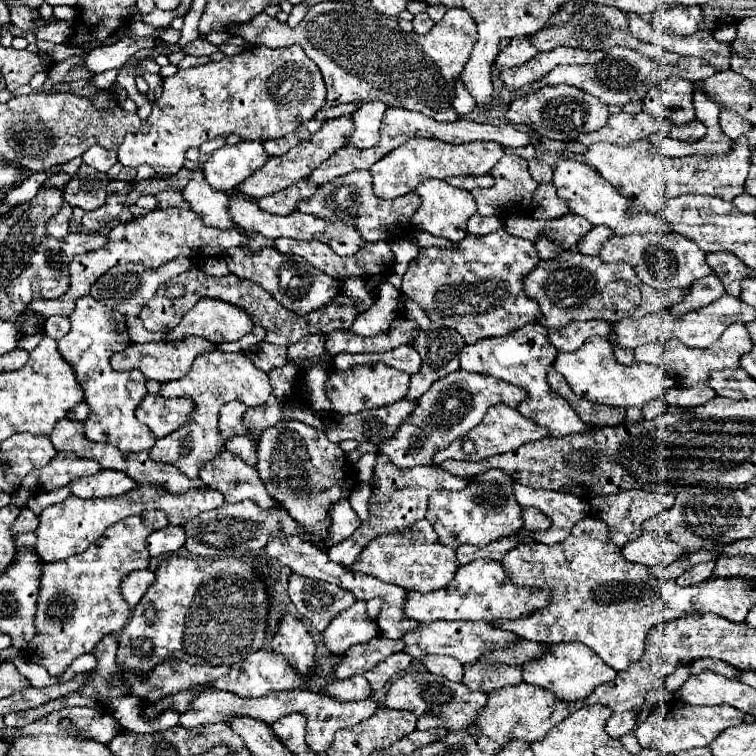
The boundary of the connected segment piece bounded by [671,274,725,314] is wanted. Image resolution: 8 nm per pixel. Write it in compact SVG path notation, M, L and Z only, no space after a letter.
M715 274L707 276L705 280L697 280L697 284L693 284L691 294L685 298L685 302L681 302L675 308L671 308L671 314L691 312L695 308L701 308L701 306L707 306L707 304L715 302L717 298L721 298L725 294L725 288L723 288L721 280L717 280Z

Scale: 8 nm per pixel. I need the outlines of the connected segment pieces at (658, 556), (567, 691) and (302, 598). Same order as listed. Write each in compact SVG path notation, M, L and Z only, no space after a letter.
M645 532L641 538L625 544L623 558L645 566L669 566L681 552L685 552L685 548L681 548L679 544L659 534Z
M551 644L547 650L529 664L523 666L523 680L541 688L547 688L557 694L557 698L565 702L577 702L583 700L593 692L593 688L611 682L617 676L613 668L609 668L601 658L583 644Z
M297 574L289 578L289 598L317 632L325 632L339 612L355 604L355 596L349 590Z

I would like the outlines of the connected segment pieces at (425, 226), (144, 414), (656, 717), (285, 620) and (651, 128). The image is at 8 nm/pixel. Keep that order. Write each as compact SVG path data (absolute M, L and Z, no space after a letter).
M425 180L417 186L415 194L421 198L421 204L411 218L411 228L429 232L433 236L439 236L439 238L445 238L451 242L463 240L463 236L467 234L467 220L473 214L477 214L477 204L475 204L471 192L453 188L445 180Z
M147 394L145 400L135 410L139 422L147 424L157 438L165 438L193 414L193 400L189 398L163 398Z
M671 700L671 702L665 702L661 706L653 708L653 712L647 716L647 720L637 726L635 736L641 744L641 748L657 750L659 754L673 754L673 752L711 744L721 734L721 730L738 726L743 722L743 718L745 718L745 712L739 712L733 706L725 706L725 704L693 706L693 704L685 704L681 700Z
M283 612L279 628L271 640L271 648L287 658L287 662L299 672L309 674L315 668L315 642L303 620L289 612Z
M619 112L609 118L607 126L603 126L597 132L583 134L579 138L579 142L585 146L595 144L595 142L609 142L609 144L625 146L625 144L633 144L637 140L647 140L657 132L661 136L665 136L665 134L669 134L671 126L673 124L665 124L665 120L657 120L655 116L649 116L645 112L639 112L639 114Z

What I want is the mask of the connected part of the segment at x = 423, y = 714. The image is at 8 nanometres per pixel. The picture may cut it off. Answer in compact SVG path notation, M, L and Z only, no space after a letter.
M423 670L423 672L407 672L399 676L391 684L383 706L391 710L413 712L417 716L419 730L431 730L431 728L441 728L441 726L447 730L465 730L471 726L477 712L485 706L485 700L487 700L487 694L483 692L473 692L465 688L463 684L445 680L443 676Z

